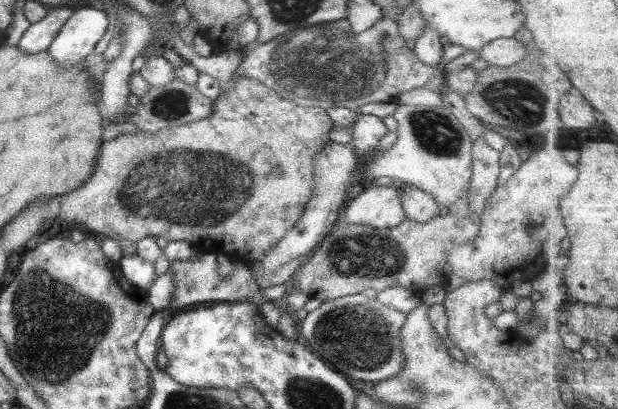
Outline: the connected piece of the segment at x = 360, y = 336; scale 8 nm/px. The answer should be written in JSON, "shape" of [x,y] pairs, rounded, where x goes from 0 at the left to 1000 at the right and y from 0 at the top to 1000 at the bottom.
{"shape":[[[586,716],[561,721],[521,738],[515,753],[498,763],[492,780],[482,785],[482,826],[505,861],[505,868],[516,873],[531,897],[553,919],[560,917],[579,932],[610,934],[638,917],[649,895],[647,804],[654,778],[655,768],[631,756],[607,731],[595,731]]]}

